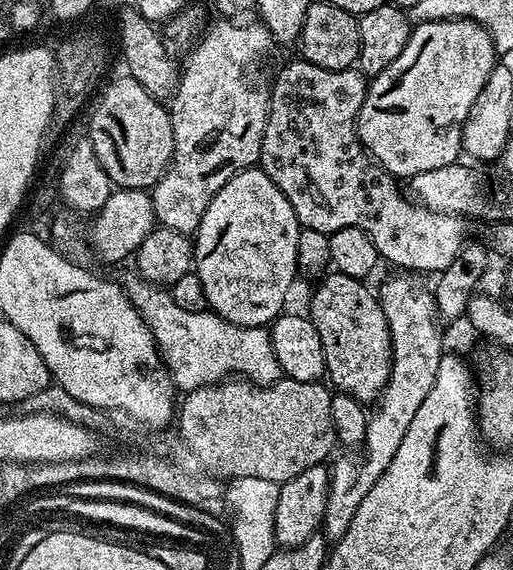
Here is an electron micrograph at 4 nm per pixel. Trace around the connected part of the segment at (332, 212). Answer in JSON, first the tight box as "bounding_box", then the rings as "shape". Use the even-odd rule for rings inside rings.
{"bounding_box":[258,60,466,276],"shape":[[[303,60],[295,61],[286,63],[270,85],[258,166],[266,172],[266,176],[270,176],[270,180],[274,180],[274,184],[278,184],[282,196],[290,200],[290,208],[294,208],[294,216],[301,227],[326,235],[338,232],[338,228],[362,228],[362,232],[374,240],[374,248],[378,248],[381,259],[385,263],[393,262],[404,272],[436,276],[450,268],[466,242],[465,219],[458,214],[443,214],[421,206],[401,187],[400,191],[395,186],[397,183],[393,175],[364,149],[356,134],[356,121],[366,89],[365,75],[356,68],[327,70]]]}

